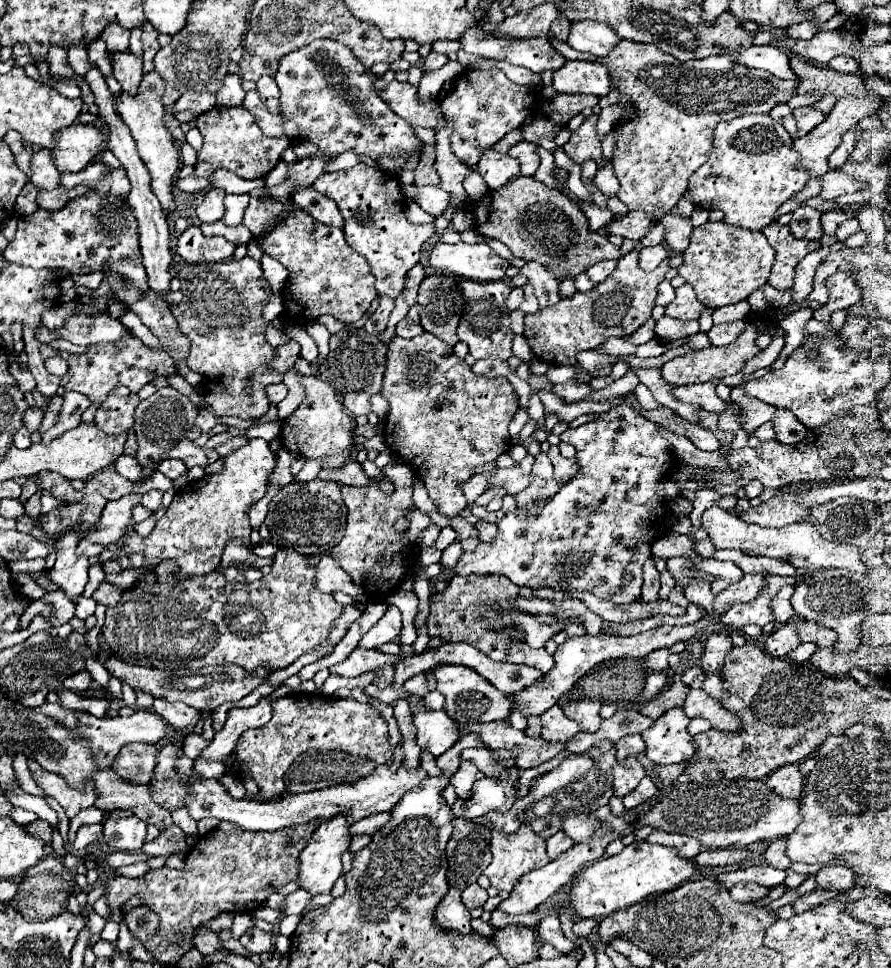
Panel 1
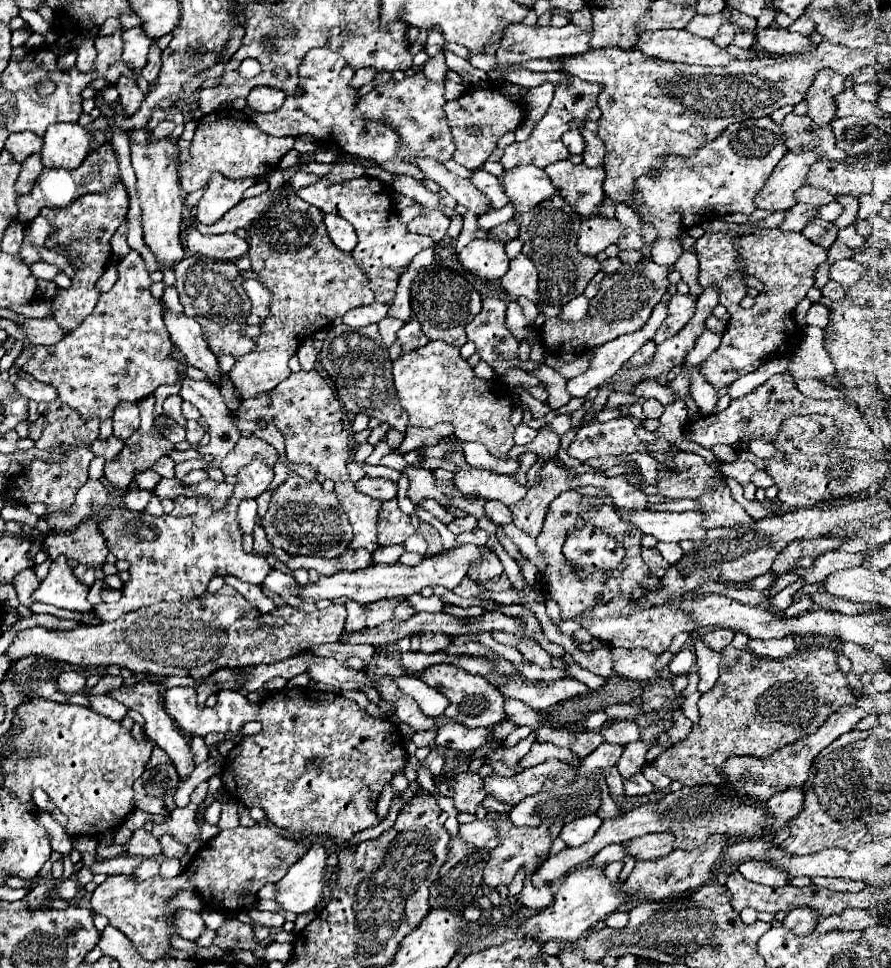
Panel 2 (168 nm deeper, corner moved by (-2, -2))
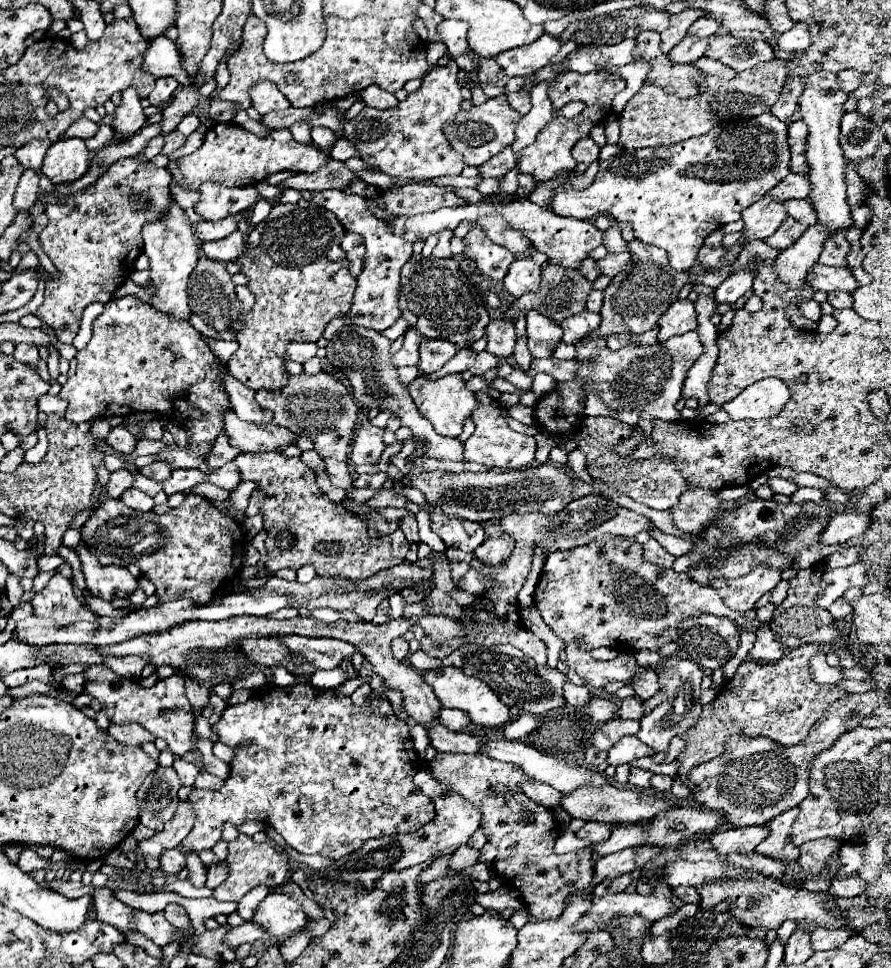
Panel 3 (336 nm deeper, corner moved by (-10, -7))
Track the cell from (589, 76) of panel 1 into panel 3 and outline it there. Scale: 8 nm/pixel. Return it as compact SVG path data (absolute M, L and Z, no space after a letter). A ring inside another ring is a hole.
M482 59L480 61L480 73L478 81L486 97L496 97L496 95L506 95L510 91L518 91L530 77L508 77L502 71L496 71L496 61L494 59Z

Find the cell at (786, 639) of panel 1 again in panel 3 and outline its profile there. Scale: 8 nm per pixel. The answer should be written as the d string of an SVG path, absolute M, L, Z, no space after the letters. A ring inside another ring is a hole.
M762 625L762 627L758 627L758 629L760 629L760 631L754 633L754 637L756 637L754 647L752 647L750 653L748 653L750 659L772 663L772 661L778 661L784 653L788 653L788 649L786 649L782 643L778 643L778 641L774 639L770 627Z

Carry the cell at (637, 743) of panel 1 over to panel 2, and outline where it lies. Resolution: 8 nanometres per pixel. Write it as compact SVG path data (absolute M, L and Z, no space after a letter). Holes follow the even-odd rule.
M616 720L610 726L602 728L602 736L610 744L630 744L640 740L640 728L632 720Z

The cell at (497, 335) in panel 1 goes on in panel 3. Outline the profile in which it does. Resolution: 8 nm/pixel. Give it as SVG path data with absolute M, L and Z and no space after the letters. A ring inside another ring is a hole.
M494 319L486 327L486 335L488 335L488 345L486 345L488 353L496 355L498 359L506 359L512 355L516 343L516 331L510 321Z

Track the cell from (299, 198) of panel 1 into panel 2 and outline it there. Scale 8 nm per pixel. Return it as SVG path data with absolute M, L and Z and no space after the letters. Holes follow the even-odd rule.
M324 214L324 224L328 230L330 240L344 252L352 252L356 246L356 232L350 222L344 218L338 218L336 214Z

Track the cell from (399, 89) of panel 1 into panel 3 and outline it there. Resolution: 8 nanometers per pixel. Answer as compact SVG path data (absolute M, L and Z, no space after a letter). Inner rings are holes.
M450 59L448 65L444 65L444 67L430 69L426 73L426 77L422 79L422 87L416 93L410 93L406 101L402 101L396 107L386 109L386 111L364 107L352 121L344 123L342 137L348 139L356 147L356 151L360 153L360 159L370 169L376 169L376 171L386 173L396 179L432 179L432 177L442 177L442 175L460 175L460 171L464 167L462 155L450 149L450 143L446 141L446 137L442 133L444 123L452 121L454 115L460 111L462 95L460 95L460 85L456 81L458 71L460 69L454 59Z

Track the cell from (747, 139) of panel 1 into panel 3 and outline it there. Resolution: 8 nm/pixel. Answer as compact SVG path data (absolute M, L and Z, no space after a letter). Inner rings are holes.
M762 113L748 119L736 119L720 123L710 133L686 139L674 147L652 147L638 151L622 151L610 161L600 163L596 181L584 191L564 191L554 197L552 211L556 215L574 219L592 219L598 215L610 215L616 221L628 221L636 239L646 245L664 249L670 257L670 265L676 271L688 271L702 247L704 239L726 223L738 221L740 213L762 199L772 187L776 187L790 173L788 151L788 125L772 113Z

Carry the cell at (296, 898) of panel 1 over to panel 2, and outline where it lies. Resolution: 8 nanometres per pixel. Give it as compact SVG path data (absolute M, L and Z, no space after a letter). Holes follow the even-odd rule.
M250 908L248 914L250 914L250 918L254 922L260 922L260 924L270 926L270 928L280 928L282 922L284 922L284 914L282 912L260 912L256 908Z

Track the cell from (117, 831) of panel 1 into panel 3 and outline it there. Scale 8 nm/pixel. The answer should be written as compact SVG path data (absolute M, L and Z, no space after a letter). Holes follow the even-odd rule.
M178 849L164 851L164 855L162 855L162 859L160 859L160 867L162 867L162 871L168 873L168 875L180 873L180 871L186 867L186 857L184 857Z

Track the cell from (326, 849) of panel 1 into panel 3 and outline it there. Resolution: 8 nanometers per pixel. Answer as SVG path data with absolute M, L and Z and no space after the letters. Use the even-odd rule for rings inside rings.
M270 893L254 909L252 921L258 923L274 941L284 941L308 923L300 903L292 895L284 893Z

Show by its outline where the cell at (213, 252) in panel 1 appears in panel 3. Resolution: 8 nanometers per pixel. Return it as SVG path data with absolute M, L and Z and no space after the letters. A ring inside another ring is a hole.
M234 231L232 235L220 239L220 241L212 241L212 243L204 243L202 251L206 257L214 259L214 261L236 261L242 253L244 253L244 235L240 231Z

